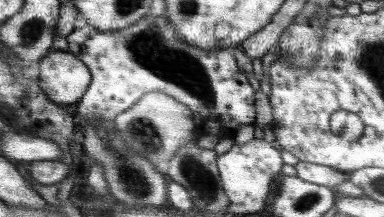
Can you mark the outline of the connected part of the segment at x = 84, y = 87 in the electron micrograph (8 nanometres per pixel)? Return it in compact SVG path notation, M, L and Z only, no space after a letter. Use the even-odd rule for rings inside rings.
M53 49L38 65L43 93L59 106L77 104L88 92L89 67L69 51Z

